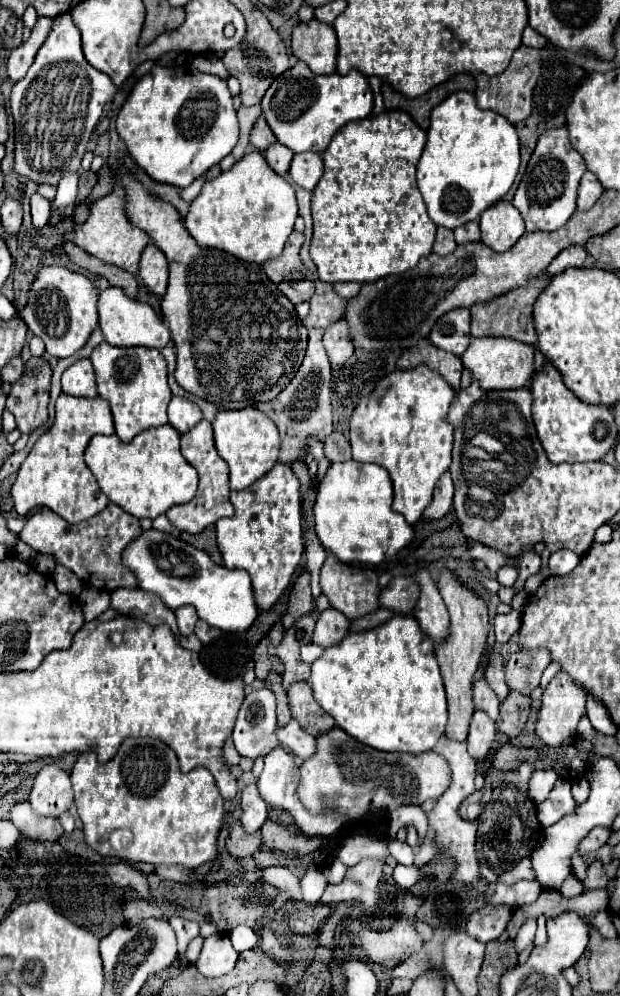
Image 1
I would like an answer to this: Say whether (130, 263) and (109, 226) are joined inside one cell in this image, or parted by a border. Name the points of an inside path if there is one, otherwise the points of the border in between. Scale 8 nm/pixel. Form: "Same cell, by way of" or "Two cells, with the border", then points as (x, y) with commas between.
Same cell, by way of (132, 258)

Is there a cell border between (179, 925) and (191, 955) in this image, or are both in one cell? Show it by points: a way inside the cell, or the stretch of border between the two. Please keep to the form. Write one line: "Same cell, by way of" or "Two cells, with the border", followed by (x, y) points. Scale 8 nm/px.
Two cells, with the border (184, 960), (185, 952), (188, 948), (188, 945), (190, 944), (190, 941), (193, 941), (196, 937), (201, 936)

